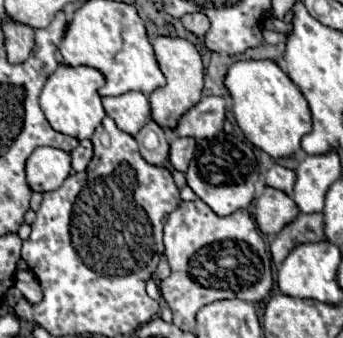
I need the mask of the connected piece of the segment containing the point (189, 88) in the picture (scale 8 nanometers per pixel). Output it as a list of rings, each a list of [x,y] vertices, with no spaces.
[[[157,36],[153,40],[153,48],[155,48],[155,56],[157,56],[159,68],[163,70],[163,74],[167,78],[167,84],[163,88],[155,90],[149,96],[149,100],[151,100],[151,116],[161,128],[171,130],[171,126],[175,126],[175,122],[179,120],[179,114],[183,114],[183,110],[187,110],[187,106],[193,106],[201,98],[203,62],[201,62],[201,54],[197,52],[197,48],[189,40],[183,40],[183,38]]]

